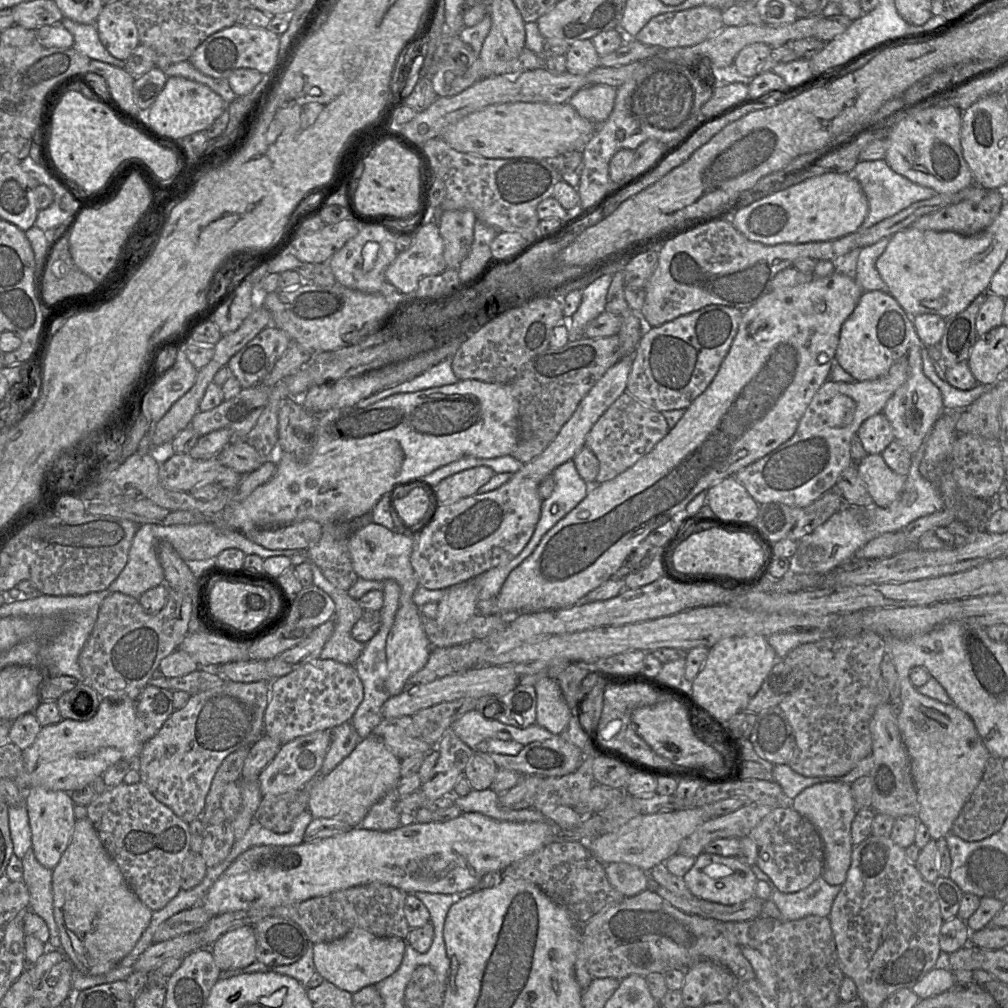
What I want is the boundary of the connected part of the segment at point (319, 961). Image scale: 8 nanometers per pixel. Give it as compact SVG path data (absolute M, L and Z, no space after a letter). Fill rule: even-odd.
M353 928L345 936L313 944L316 971L327 981L351 994L375 986L391 976L402 963L407 941L399 937L379 937L362 928Z

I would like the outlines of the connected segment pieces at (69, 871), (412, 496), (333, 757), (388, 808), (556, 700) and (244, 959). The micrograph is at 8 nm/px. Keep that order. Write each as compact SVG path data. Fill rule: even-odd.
M88 817L76 819L70 843L52 871L52 891L61 950L85 975L101 975L114 968L151 921L153 911L130 888Z
M420 487L408 488L406 494L394 502L403 524L406 523L411 528L417 528L425 521L432 504L432 497Z
M350 721L344 722L331 730L331 742L319 774L328 775L344 760L362 739Z
M394 791L387 793L370 808L360 826L375 831L391 831L399 828L401 824L397 801L398 797Z
M542 678L535 684L537 695L536 723L560 735L569 722L569 707L555 679Z
M244 925L222 934L210 947L221 971L245 968L257 961L256 938L252 925Z

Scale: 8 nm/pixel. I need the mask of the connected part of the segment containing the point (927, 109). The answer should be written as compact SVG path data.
M940 95L930 103L891 115L876 128L876 131L889 129L884 159L888 166L913 183L939 194L954 193L974 184L960 143L963 111L953 106L932 105L945 96Z

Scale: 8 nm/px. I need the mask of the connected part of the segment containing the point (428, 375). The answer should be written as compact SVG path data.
M449 357L411 380L361 399L356 406L364 408L394 394L416 392L428 388L455 384L458 381L460 381L460 379L452 370L452 357Z

